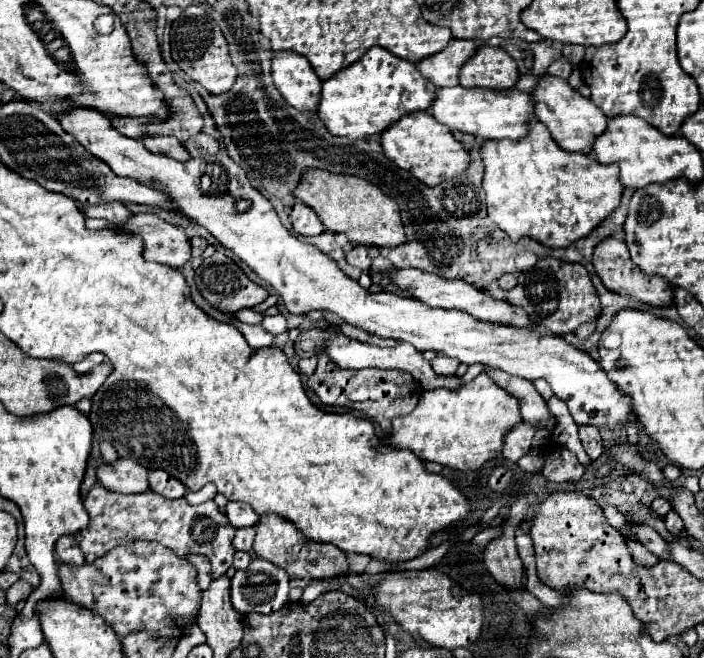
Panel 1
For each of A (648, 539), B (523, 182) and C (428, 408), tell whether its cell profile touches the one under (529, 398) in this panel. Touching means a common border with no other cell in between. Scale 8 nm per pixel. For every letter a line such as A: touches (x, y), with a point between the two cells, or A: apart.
A: apart
B: apart
C: touches (505, 391)

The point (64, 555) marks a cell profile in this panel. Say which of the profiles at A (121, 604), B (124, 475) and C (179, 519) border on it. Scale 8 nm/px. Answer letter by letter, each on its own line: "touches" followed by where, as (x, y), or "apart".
A: touches (71, 564)
B: apart
C: touches (81, 548)

